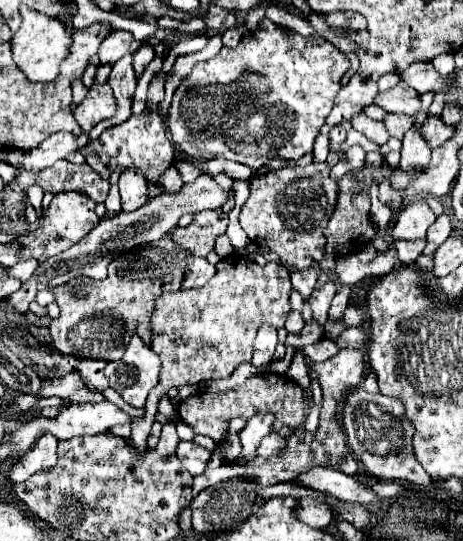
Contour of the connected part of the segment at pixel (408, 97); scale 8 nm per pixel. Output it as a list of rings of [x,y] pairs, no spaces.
[[[398,83],[386,93],[378,93],[374,99],[374,105],[382,107],[388,113],[404,113],[404,115],[416,115],[420,111],[418,93],[408,87],[406,83]]]

